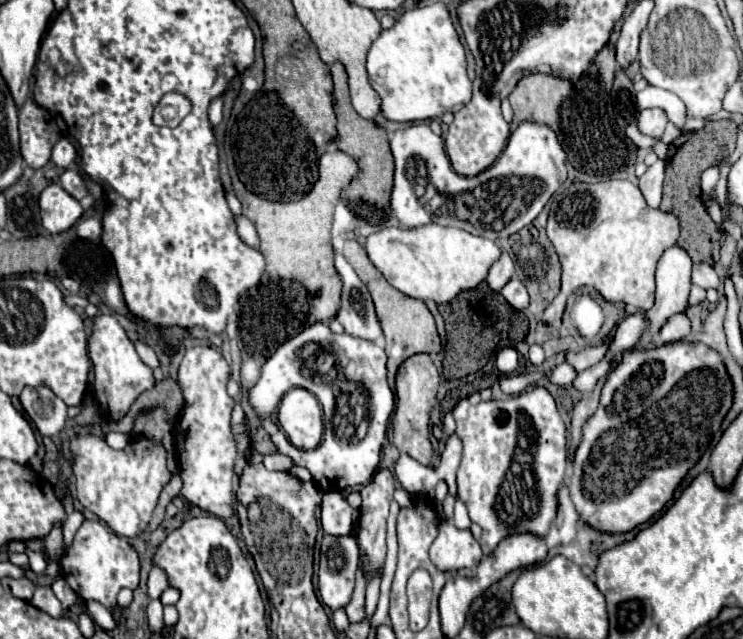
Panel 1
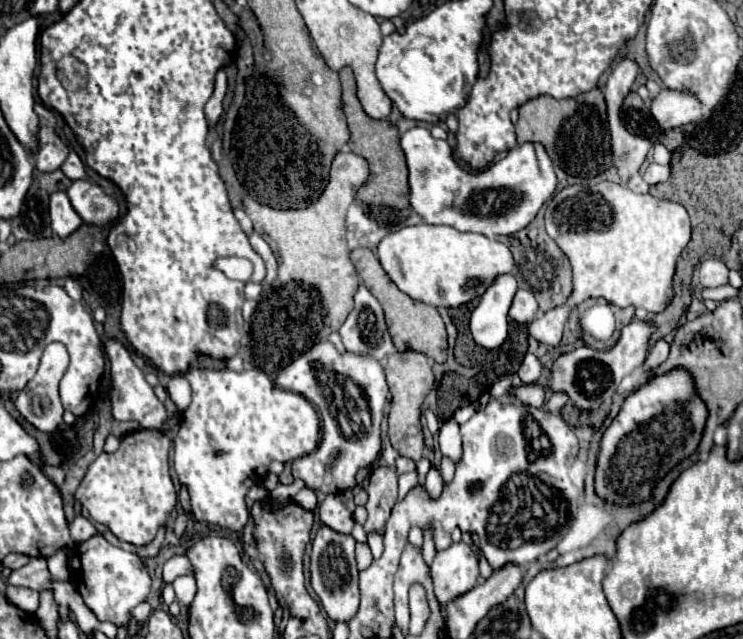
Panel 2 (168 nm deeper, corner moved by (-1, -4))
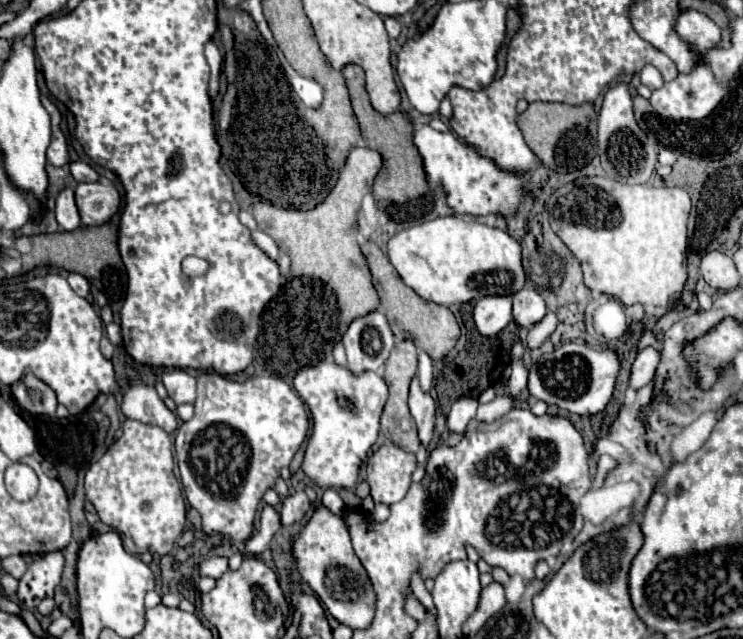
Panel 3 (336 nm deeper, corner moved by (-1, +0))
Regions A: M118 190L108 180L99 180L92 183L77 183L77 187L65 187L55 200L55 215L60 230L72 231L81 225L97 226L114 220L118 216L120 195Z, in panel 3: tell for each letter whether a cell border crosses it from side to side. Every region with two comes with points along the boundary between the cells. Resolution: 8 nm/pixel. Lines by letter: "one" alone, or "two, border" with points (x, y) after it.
A: two, border (75, 189), (74, 201), (81, 224)

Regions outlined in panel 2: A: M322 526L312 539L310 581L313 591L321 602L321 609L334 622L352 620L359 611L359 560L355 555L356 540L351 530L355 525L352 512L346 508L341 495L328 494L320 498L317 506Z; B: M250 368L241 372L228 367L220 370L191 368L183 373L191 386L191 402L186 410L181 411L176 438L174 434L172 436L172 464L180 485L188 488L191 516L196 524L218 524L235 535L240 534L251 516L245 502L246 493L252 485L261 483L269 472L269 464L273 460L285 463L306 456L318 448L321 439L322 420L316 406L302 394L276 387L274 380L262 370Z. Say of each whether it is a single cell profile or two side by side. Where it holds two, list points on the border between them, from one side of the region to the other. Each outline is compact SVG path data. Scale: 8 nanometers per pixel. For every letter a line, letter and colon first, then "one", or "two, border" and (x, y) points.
A: two, border (322, 525), (327, 525), (335, 531), (349, 535)
B: one

